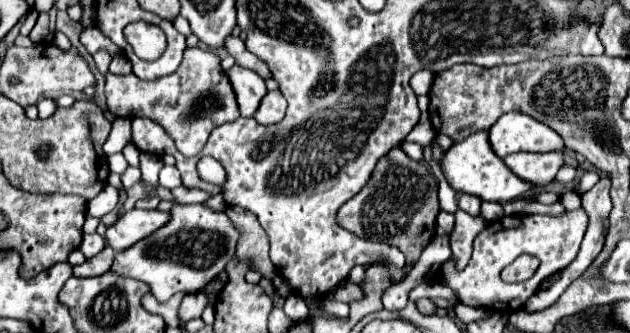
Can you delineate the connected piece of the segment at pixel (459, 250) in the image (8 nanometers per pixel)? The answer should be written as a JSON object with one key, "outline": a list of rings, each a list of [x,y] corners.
{"outline":[[[458,210],[454,216],[456,226],[450,234],[450,248],[452,248],[450,258],[456,262],[456,270],[462,270],[472,256],[472,240],[482,228],[486,228],[486,220],[476,220],[462,210]]]}

